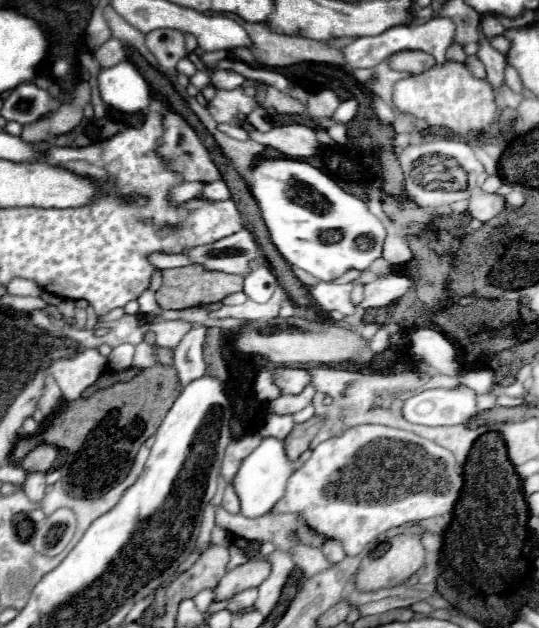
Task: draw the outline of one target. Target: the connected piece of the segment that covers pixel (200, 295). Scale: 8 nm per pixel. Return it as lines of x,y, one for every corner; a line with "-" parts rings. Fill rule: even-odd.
200,264
172,268
172,270
162,272
162,288
156,292
156,300
166,310
182,310
182,308
192,308
192,306
200,306
200,304
214,304
234,292
240,292
242,282
244,282
244,278
238,274
204,270
204,268
200,268

